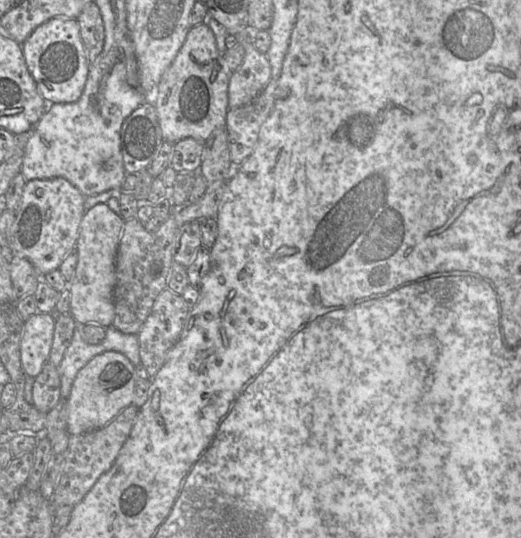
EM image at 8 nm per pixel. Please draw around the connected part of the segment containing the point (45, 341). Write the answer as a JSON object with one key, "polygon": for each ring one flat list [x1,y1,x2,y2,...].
{"polygon":[[34,313,24,322,20,360,26,376,36,377,48,362,55,319,49,313]]}

